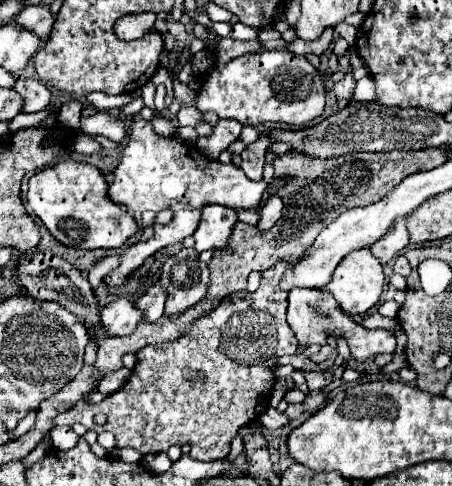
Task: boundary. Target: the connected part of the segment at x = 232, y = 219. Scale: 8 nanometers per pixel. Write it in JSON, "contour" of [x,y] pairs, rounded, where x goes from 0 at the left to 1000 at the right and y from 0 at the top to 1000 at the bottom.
{"contour":[[[460,420],[447,428],[447,453],[429,477],[429,498],[434,498],[434,519],[447,514],[500,514],[504,490],[527,457],[522,432],[482,424],[482,420]]]}

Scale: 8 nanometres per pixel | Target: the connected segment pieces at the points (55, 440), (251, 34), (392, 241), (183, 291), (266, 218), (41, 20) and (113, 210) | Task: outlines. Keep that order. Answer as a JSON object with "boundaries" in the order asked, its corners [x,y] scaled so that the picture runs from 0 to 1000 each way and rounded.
{"boundaries":[[[[124,877],[115,885],[115,918],[128,926],[150,926],[173,909],[173,897],[159,889],[155,877]]],[[[522,45],[504,70],[509,78],[518,82],[562,82],[571,74],[571,62],[566,58],[553,58],[553,53],[540,53],[531,45]]],[[[885,444],[876,457],[858,469],[854,486],[845,486],[832,502],[823,502],[823,523],[845,539],[863,539],[872,527],[881,527],[903,506],[903,473],[898,473],[898,449]]],[[[398,514],[398,523],[389,527],[372,527],[363,547],[358,547],[358,572],[354,572],[354,588],[367,601],[367,634],[363,634],[363,650],[376,658],[389,658],[398,646],[407,646],[407,638],[434,630],[438,621],[447,621],[456,613],[460,601],[460,547],[447,543],[438,535],[438,523],[425,519],[420,527],[412,523],[416,514]]],[[[597,403],[593,416],[584,424],[575,424],[575,457],[571,469],[575,473],[593,473],[602,469],[628,440],[628,412],[619,403]]],[[[58,12],[40,33],[35,33],[40,53],[53,53],[58,62],[75,66],[93,86],[106,78],[119,33],[111,25],[111,12]]],[[[164,329],[133,333],[75,358],[62,383],[62,420],[106,477],[142,506],[177,514],[261,514],[305,477],[296,449],[239,407],[235,366],[204,337]]]]}

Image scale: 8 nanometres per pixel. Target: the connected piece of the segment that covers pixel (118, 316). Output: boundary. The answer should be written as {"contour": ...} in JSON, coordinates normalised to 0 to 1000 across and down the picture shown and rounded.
{"contour":[[[261,613],[226,634],[221,663],[235,691],[283,691],[310,663],[310,638],[279,613]]]}

